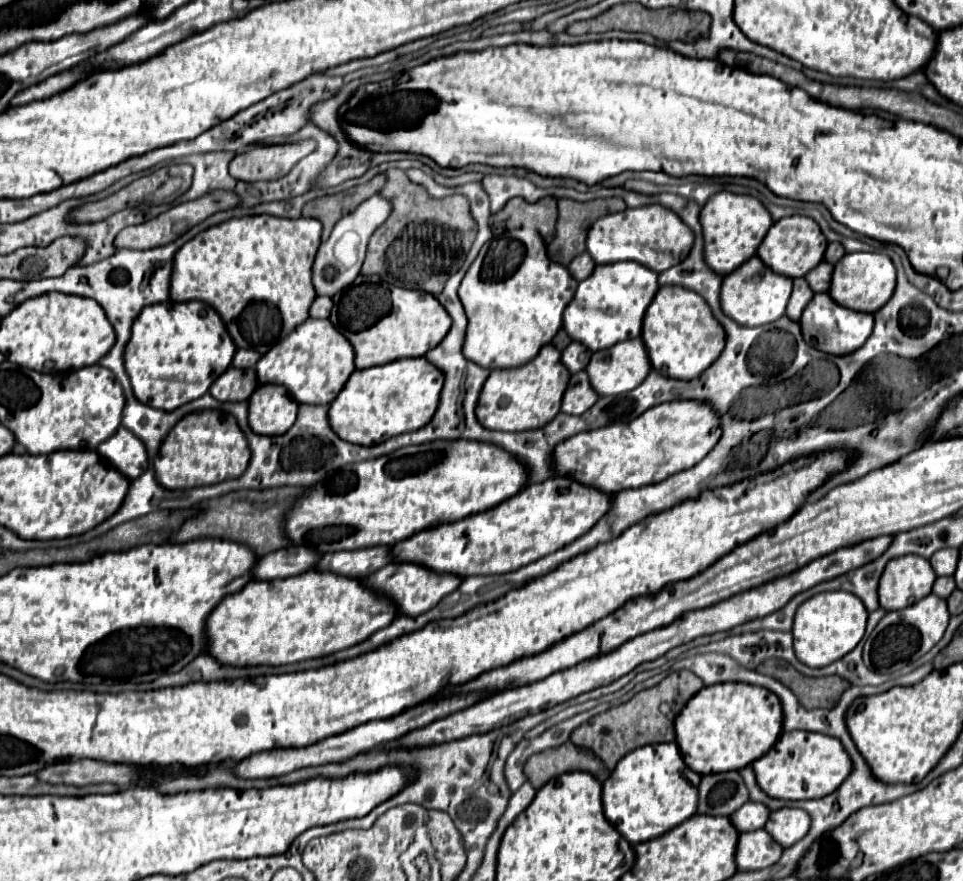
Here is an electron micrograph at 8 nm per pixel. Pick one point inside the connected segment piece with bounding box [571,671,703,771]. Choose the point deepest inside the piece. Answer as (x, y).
(649, 717)

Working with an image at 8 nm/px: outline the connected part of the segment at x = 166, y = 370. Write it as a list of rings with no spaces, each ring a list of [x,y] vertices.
[[[167,301],[145,307],[135,319],[131,339],[125,349],[125,369],[127,375],[131,377],[135,397],[141,403],[163,411],[175,411],[177,407],[203,397],[209,391],[211,383],[215,383],[215,379],[219,379],[219,375],[227,371],[235,351],[237,347],[235,343],[231,343],[231,335],[227,335],[223,319],[219,319],[219,313],[211,305],[201,301],[187,301],[187,303]]]

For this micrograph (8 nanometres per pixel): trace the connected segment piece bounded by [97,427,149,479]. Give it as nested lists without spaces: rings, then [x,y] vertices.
[[[119,427],[119,431],[107,439],[107,443],[101,443],[97,451],[129,479],[137,479],[149,467],[147,447],[143,447],[143,443],[139,443],[125,427]]]

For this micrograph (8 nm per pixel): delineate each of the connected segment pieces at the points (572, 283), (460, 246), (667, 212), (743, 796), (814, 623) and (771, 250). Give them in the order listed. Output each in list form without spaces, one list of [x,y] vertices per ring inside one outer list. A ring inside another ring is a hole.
[[[533,225],[509,229],[483,245],[465,273],[459,299],[469,325],[463,353],[485,369],[505,369],[529,363],[563,323],[563,307],[571,303],[577,281],[569,269],[547,255],[547,245]]]
[[[401,169],[387,171],[387,185],[383,187],[381,195],[393,203],[393,211],[391,211],[387,223],[377,227],[377,231],[371,235],[361,273],[363,275],[377,273],[393,285],[399,285],[405,289],[423,289],[427,293],[439,295],[439,291],[443,291],[447,279],[461,269],[461,265],[475,241],[475,219],[471,215],[467,197],[465,195],[451,195],[451,197],[435,199],[435,197],[427,195],[425,187],[411,183]]]
[[[643,205],[597,219],[587,237],[587,251],[595,263],[637,261],[661,273],[679,263],[679,259],[691,251],[691,243],[695,243],[693,231],[671,209],[663,205]]]
[[[739,771],[725,775],[703,775],[699,785],[699,813],[731,817],[743,803],[749,801],[749,789]],[[721,777],[727,777],[721,783]]]
[[[827,591],[807,599],[795,615],[793,623],[793,647],[801,663],[809,667],[827,667],[837,659],[851,653],[865,635],[867,609],[863,601],[847,591]]]
[[[793,215],[793,217],[783,217],[773,223],[773,227],[769,229],[767,237],[763,239],[757,255],[775,273],[795,279],[795,277],[805,277],[807,271],[817,267],[825,255],[825,249],[827,249],[827,239],[825,239],[821,227],[811,217]]]

